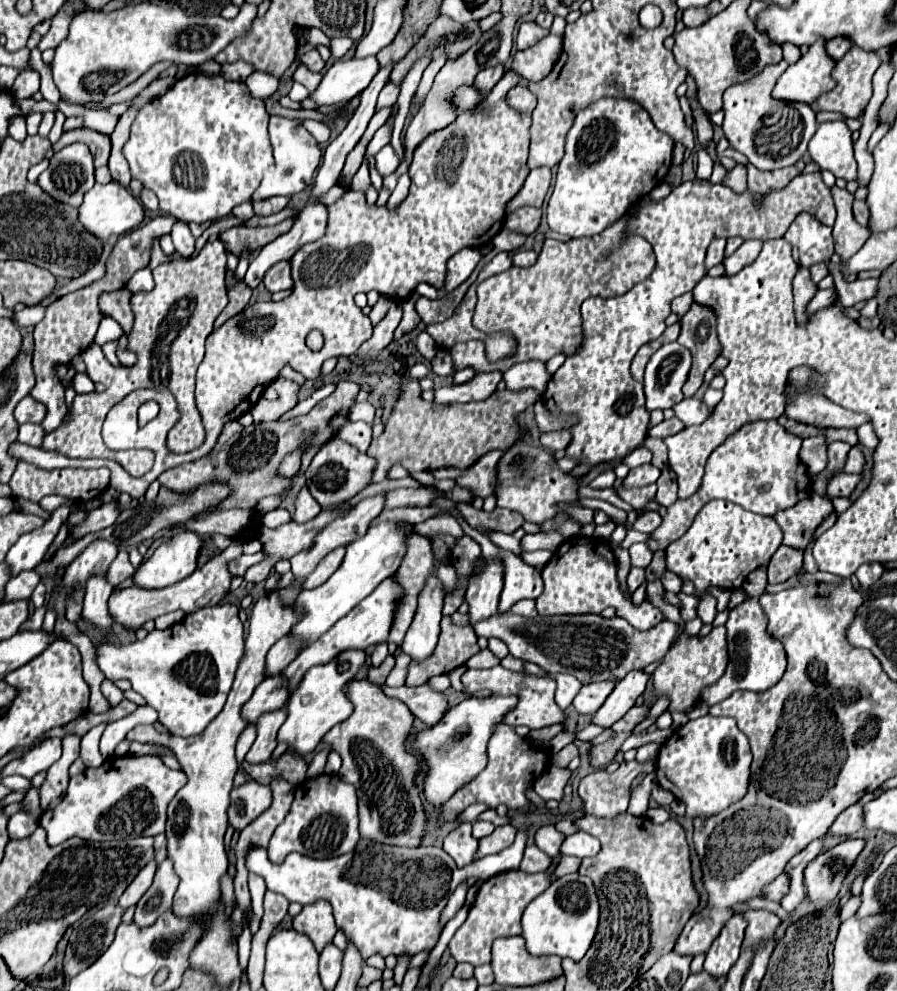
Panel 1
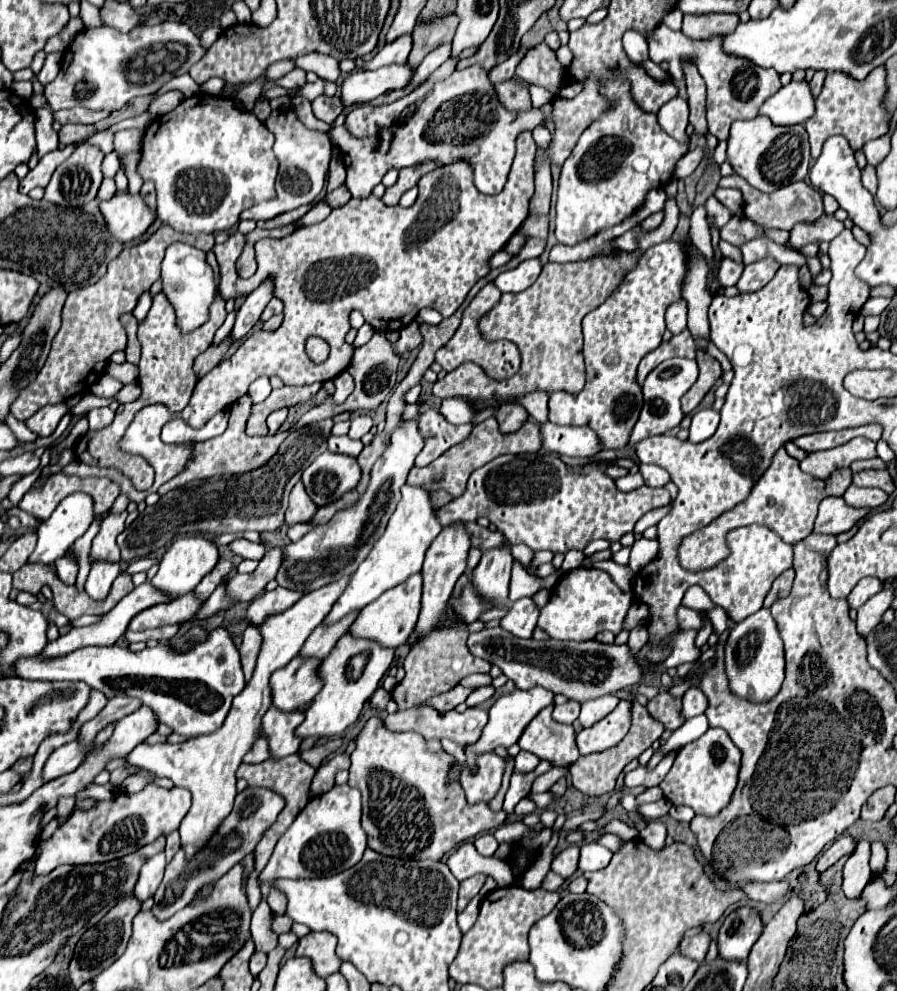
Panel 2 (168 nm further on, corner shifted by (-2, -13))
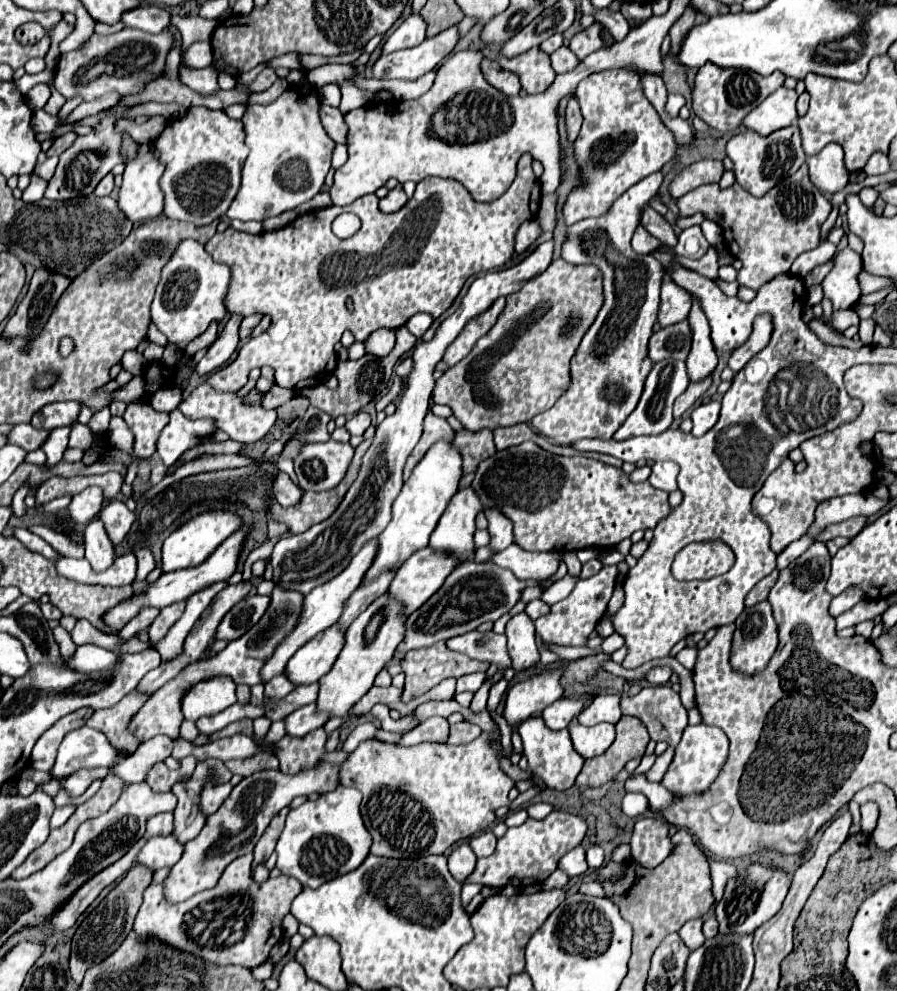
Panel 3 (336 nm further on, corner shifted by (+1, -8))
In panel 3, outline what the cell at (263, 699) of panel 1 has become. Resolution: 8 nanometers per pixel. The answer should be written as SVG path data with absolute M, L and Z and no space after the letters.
M331 626L301 646L285 666L287 680L293 686L305 686L321 680L323 674L331 670L343 648L343 634L343 630Z

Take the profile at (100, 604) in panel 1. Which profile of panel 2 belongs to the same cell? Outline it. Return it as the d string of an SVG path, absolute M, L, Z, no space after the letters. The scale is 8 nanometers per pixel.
M94 561L92 563L92 569L90 569L90 575L86 579L86 593L100 601L100 599L106 599L114 579L118 577L120 573L120 565L118 563L110 563L110 561Z

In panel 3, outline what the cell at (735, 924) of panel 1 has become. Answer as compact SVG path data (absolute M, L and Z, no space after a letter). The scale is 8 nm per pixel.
M759 864L749 866L747 876L729 880L723 900L719 900L715 906L719 932L721 934L753 934L763 922L767 922L779 912L781 902L789 890L789 884L791 884L791 876L783 870L769 870Z

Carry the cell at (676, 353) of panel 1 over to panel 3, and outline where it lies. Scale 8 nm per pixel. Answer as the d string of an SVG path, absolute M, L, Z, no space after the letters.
M661 360L655 362L643 388L643 396L633 410L633 414L625 420L625 424L615 432L615 440L627 440L631 436L643 436L643 434L661 434L667 430L673 422L673 402L675 398L689 386L689 376L685 370L685 362L681 360Z

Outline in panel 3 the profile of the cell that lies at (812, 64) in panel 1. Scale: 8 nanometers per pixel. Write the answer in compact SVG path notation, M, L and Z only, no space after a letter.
M781 86L765 102L761 102L755 110L751 110L749 116L745 116L743 124L751 130L755 130L761 136L767 136L779 128L791 126L797 120L797 92Z

